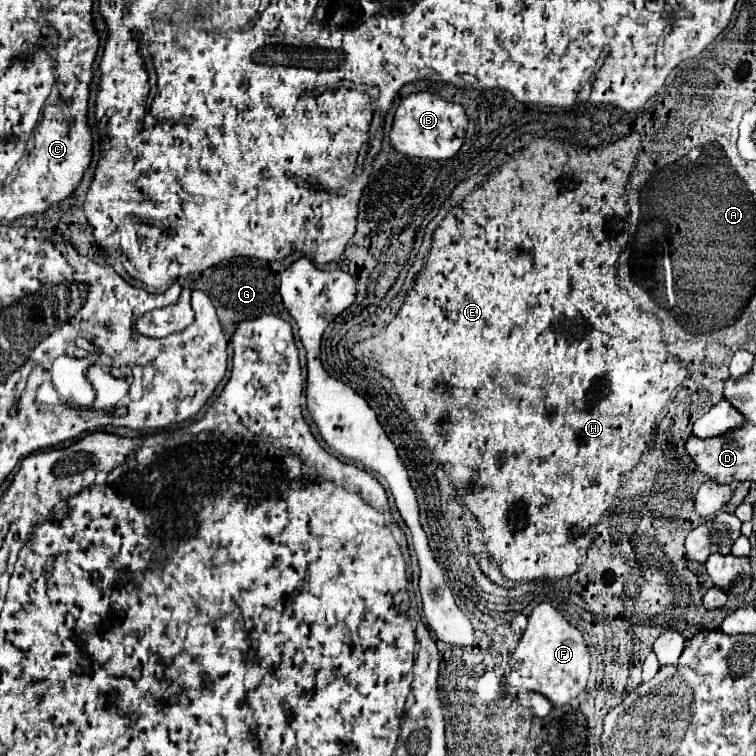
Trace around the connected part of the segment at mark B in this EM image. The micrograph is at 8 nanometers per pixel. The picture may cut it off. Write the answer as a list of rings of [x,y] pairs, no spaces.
[[[416,92],[400,102],[394,116],[394,126],[390,130],[390,144],[396,152],[408,158],[448,160],[460,150],[466,124],[468,118],[460,104],[450,104],[430,92]]]

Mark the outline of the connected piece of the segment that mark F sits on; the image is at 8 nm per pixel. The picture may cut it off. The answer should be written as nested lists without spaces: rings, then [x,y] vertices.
[[[538,604],[528,616],[528,628],[510,658],[510,686],[516,690],[538,692],[554,706],[564,706],[586,688],[588,674],[590,654],[580,630],[550,604]]]

